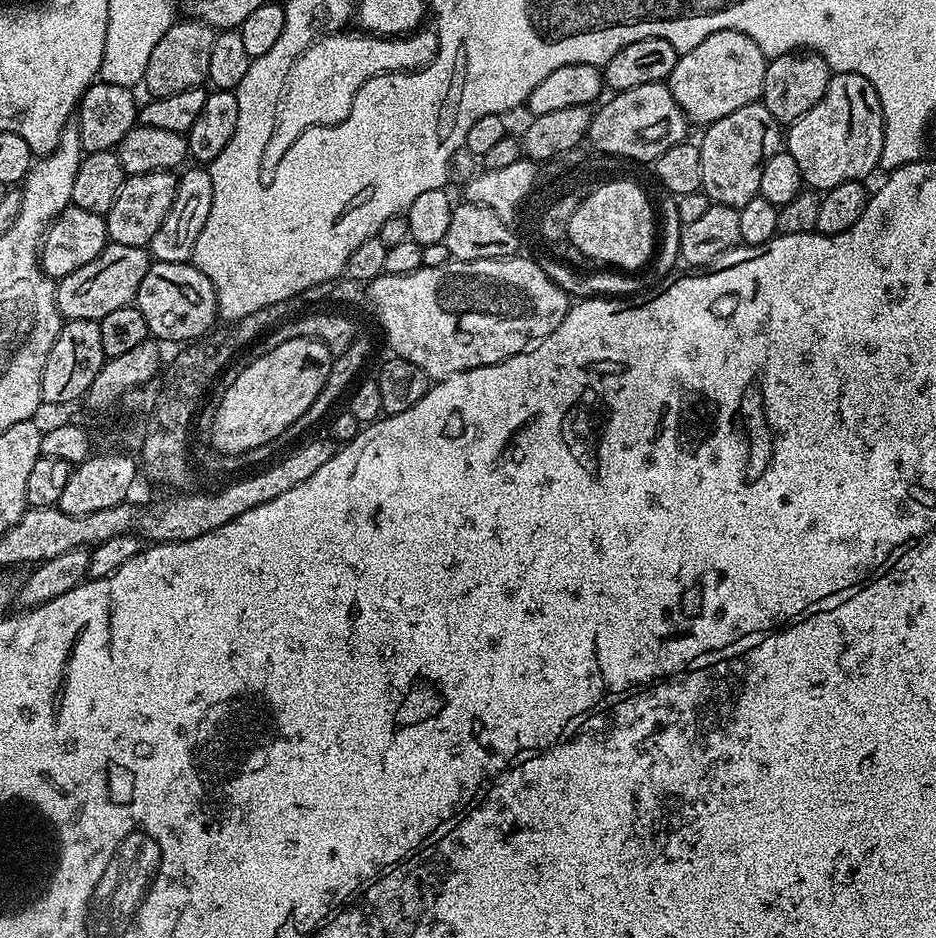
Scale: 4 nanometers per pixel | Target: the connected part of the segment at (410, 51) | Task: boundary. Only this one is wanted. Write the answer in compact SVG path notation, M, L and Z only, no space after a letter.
M416 30L399 38L385 38L375 34L329 34L313 42L297 58L288 72L288 79L283 81L274 134L270 134L270 142L266 142L260 159L261 182L274 182L278 162L286 158L286 150L290 150L290 146L294 146L294 142L298 142L306 130L340 124L352 115L356 96L367 85L364 84L367 80L375 76L387 77L390 72L415 72L430 63L440 48L440 37L435 31L424 31Z

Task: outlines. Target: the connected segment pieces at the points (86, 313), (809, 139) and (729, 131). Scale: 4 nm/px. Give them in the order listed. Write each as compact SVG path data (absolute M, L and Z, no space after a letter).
M109 243L86 266L79 267L69 275L61 277L56 287L56 305L63 319L95 320L99 322L110 314L110 310L122 310L135 301L138 286L146 278L150 263L150 252L147 247L122 246Z
M837 72L826 86L826 94L802 118L798 118L787 129L786 151L798 162L804 184L812 190L827 190L842 182L863 181L872 171L880 168L880 155L884 149L884 115L882 102L866 78L849 72Z
M757 102L726 114L726 118L718 118L703 132L704 137L698 140L702 158L701 189L711 203L739 210L750 198L760 195L762 170L766 170L766 162L782 148L782 125L763 102Z

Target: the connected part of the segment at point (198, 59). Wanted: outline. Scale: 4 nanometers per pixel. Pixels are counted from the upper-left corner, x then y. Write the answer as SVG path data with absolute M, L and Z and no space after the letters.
M191 19L173 22L170 30L162 34L158 46L154 46L154 54L150 54L150 63L146 65L146 74L142 81L143 87L148 87L152 96L182 94L182 90L201 87L207 81L210 50L214 50L216 32L212 25L205 24L203 20Z

